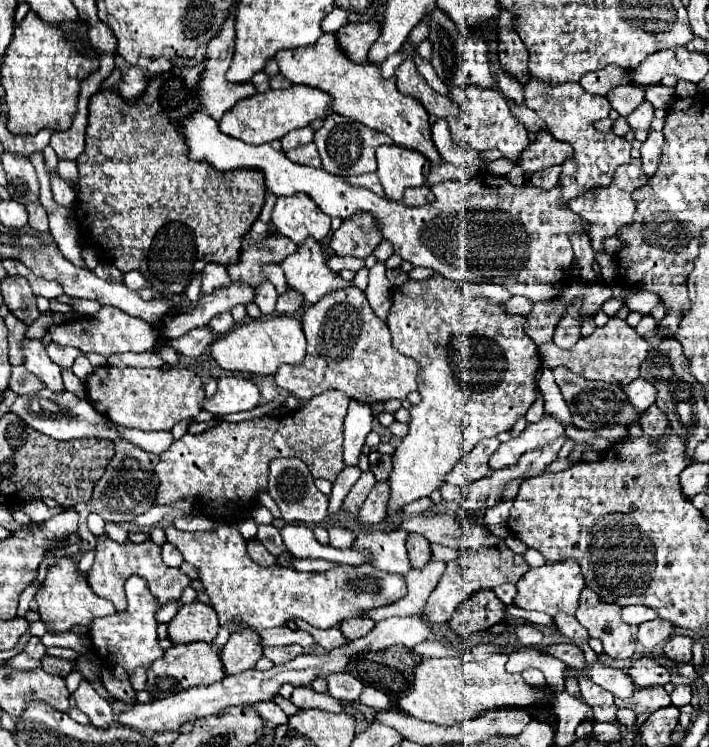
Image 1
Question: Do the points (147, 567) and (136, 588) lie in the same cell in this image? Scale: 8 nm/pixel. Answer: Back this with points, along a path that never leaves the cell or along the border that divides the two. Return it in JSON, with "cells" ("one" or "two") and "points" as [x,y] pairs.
{"cells":"two","points":[[126,605],[127,599],[124,585],[127,578],[130,578],[133,574],[138,574],[144,578],[144,581],[147,581],[148,589],[154,597]]}

